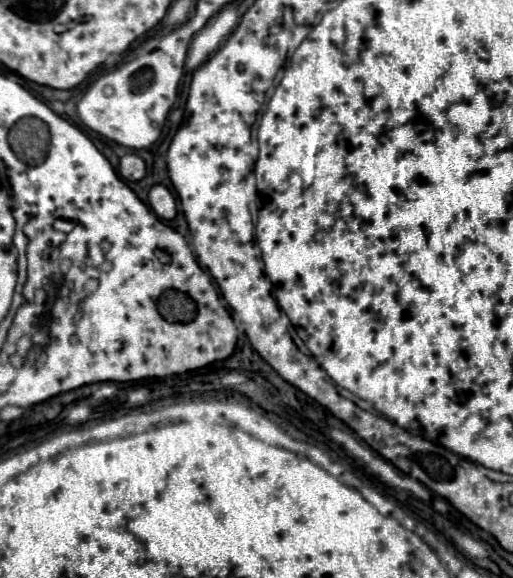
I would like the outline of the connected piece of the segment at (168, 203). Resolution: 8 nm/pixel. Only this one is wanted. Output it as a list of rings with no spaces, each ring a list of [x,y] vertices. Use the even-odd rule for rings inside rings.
[[[154,185],[148,193],[148,201],[160,219],[174,219],[176,217],[176,199],[164,185]]]

